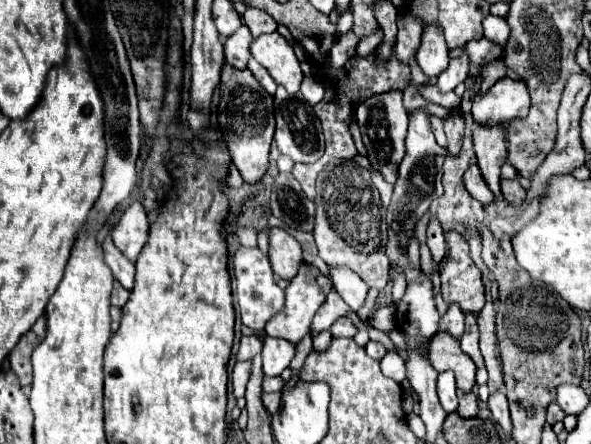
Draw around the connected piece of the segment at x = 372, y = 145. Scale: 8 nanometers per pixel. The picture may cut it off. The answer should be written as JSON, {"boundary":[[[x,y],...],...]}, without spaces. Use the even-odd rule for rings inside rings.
{"boundary":[[[392,89],[392,91],[380,93],[380,95],[372,95],[370,99],[366,99],[364,103],[358,105],[356,117],[358,117],[360,133],[362,133],[364,145],[368,149],[368,155],[370,155],[368,159],[370,159],[372,167],[376,167],[388,183],[396,183],[398,165],[406,153],[404,137],[406,137],[406,129],[408,129],[408,111],[402,105],[402,91]]]}

